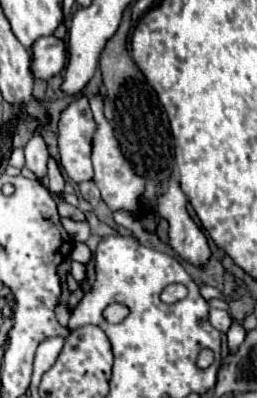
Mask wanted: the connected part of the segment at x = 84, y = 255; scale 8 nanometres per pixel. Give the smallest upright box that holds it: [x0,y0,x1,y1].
[69,243,91,263]

